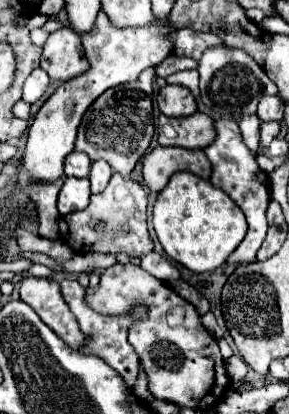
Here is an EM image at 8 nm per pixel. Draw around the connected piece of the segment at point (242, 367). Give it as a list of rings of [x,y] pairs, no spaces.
[[[239,356],[227,358],[227,360],[225,360],[225,366],[227,366],[227,374],[229,374],[231,380],[241,380],[241,378],[245,378],[245,374],[247,374],[247,364],[245,364],[243,358],[239,358]]]

